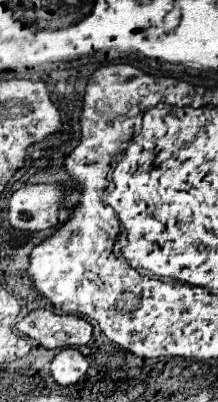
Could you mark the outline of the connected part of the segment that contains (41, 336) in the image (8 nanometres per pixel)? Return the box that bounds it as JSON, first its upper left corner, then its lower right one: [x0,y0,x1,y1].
[18,309,92,349]

